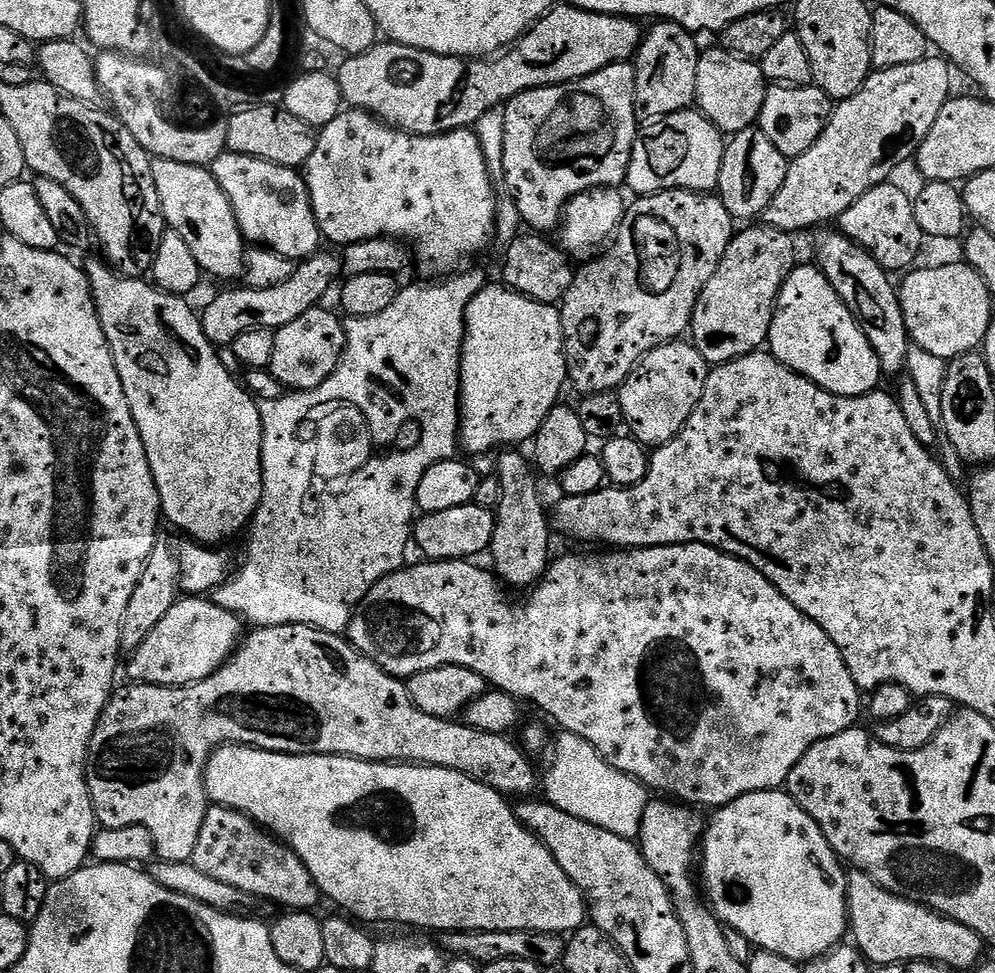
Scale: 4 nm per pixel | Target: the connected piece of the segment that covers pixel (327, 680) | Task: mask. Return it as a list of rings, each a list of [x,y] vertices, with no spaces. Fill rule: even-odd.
[[[287,624],[286,626],[274,626],[273,628],[256,628],[252,630],[252,633],[245,635],[243,637],[242,643],[237,647],[236,651],[233,652],[230,659],[224,663],[211,676],[210,678],[206,678],[205,680],[199,680],[197,684],[186,684],[178,688],[160,688],[156,684],[138,684],[135,682],[129,683],[127,685],[129,688],[124,688],[115,693],[112,699],[109,700],[108,705],[104,708],[104,713],[100,716],[100,721],[98,722],[98,726],[94,730],[94,734],[92,735],[92,741],[90,742],[90,746],[88,747],[88,766],[86,769],[86,775],[88,777],[88,789],[90,790],[90,794],[92,795],[93,801],[100,802],[100,800],[112,800],[113,808],[112,812],[116,815],[115,823],[119,826],[130,826],[131,824],[137,824],[138,826],[146,826],[146,830],[150,830],[150,834],[154,838],[154,842],[156,843],[156,855],[161,860],[169,860],[170,862],[189,862],[192,859],[192,855],[194,854],[194,846],[198,842],[198,830],[202,830],[202,818],[206,818],[206,814],[209,810],[209,798],[208,792],[204,789],[204,771],[206,770],[206,766],[208,765],[208,760],[212,756],[213,752],[216,751],[217,748],[223,748],[225,744],[247,744],[250,748],[261,748],[264,752],[285,752],[286,754],[290,754],[291,756],[353,756],[355,760],[375,760],[377,762],[407,762],[410,764],[427,764],[429,768],[449,768],[450,770],[454,770],[455,772],[461,772],[462,774],[466,774],[470,778],[474,778],[478,782],[482,782],[486,786],[490,786],[495,790],[495,792],[500,793],[501,796],[505,798],[513,798],[512,796],[516,796],[515,798],[528,798],[533,795],[532,792],[535,790],[537,791],[538,788],[538,772],[536,776],[536,768],[534,765],[531,764],[529,753],[525,752],[523,747],[519,743],[516,744],[509,738],[507,735],[499,736],[498,734],[486,734],[482,730],[478,730],[477,728],[471,728],[468,724],[463,722],[457,722],[455,719],[452,718],[441,718],[438,716],[431,716],[430,714],[426,714],[422,710],[418,710],[418,706],[414,706],[414,702],[410,698],[410,694],[408,693],[408,686],[407,683],[401,677],[398,676],[391,676],[389,672],[386,670],[382,670],[380,667],[375,664],[373,660],[370,658],[366,658],[361,652],[357,650],[352,644],[348,643],[347,639],[343,635],[334,633],[334,632],[323,632],[322,630],[318,630],[317,628],[311,628],[310,626],[306,626],[305,624]]]

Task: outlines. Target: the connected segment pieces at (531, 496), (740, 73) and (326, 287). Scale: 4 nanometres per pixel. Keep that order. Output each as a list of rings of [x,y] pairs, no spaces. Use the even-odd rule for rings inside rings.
[[[504,450],[499,453],[500,461],[494,468],[495,475],[500,477],[502,482],[502,502],[499,508],[495,509],[496,529],[492,539],[490,557],[496,563],[494,572],[505,585],[513,584],[516,588],[531,589],[540,583],[542,577],[547,573],[550,567],[550,555],[548,556],[548,528],[550,532],[550,516],[544,512],[544,504],[540,501],[540,492],[536,489],[536,476],[533,465],[529,457],[523,456],[520,450]]]
[[[716,46],[701,51],[698,58],[698,82],[696,83],[695,107],[722,134],[735,134],[753,127],[759,121],[762,102],[769,85],[766,83],[759,63],[745,60],[732,52]]]
[[[325,250],[317,251],[316,255],[299,261],[296,272],[286,278],[278,286],[269,288],[250,288],[232,286],[229,292],[220,292],[208,305],[202,308],[204,333],[210,343],[217,346],[231,346],[238,334],[246,334],[251,328],[271,328],[273,330],[286,326],[286,322],[294,322],[306,310],[317,307],[320,300],[342,276],[342,260],[339,255],[331,256]],[[336,280],[336,281],[335,281]]]

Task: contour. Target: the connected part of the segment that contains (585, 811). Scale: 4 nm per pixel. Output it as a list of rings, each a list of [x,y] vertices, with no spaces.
[[[565,731],[559,735],[551,749],[552,765],[542,776],[542,792],[544,788],[547,803],[558,806],[558,810],[566,810],[566,814],[574,814],[574,818],[582,818],[582,822],[590,822],[590,826],[598,826],[602,830],[610,830],[610,834],[618,834],[618,838],[635,841],[650,803],[649,789],[630,774],[610,766],[610,762],[603,760],[598,750],[586,742],[586,738],[578,738],[578,734]]]

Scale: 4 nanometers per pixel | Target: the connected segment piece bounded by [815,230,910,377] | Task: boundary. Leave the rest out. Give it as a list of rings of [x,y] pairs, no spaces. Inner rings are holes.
[[[832,230],[821,231],[821,236],[816,240],[815,263],[826,274],[830,286],[838,290],[842,302],[846,302],[860,324],[860,329],[866,334],[874,354],[880,360],[881,373],[885,377],[899,377],[899,372],[908,360],[910,341],[904,325],[897,285],[892,285],[893,277],[884,271],[882,265],[861,244],[854,243],[839,230],[828,231]]]

